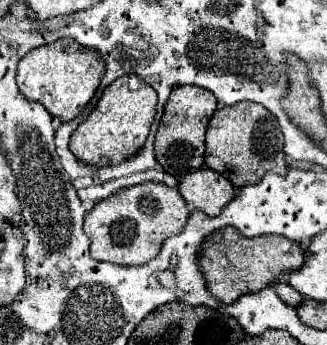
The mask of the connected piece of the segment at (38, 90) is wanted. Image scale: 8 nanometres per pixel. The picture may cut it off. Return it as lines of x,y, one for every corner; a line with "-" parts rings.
60,38
52,44
30,50
18,64
16,82
26,98
44,104
52,116
74,120
100,86
104,66
104,60
94,50
84,50
82,46
78,46
78,42
72,42
70,38

